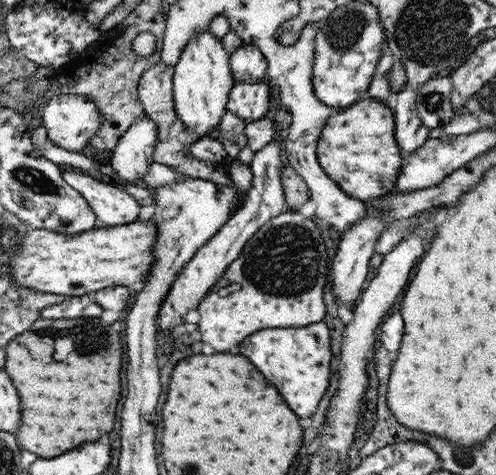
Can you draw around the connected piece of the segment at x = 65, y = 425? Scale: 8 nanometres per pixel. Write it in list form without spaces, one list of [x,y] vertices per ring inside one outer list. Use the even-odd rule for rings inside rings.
[[[40,317],[6,346],[6,352],[6,372],[16,380],[16,388],[20,388],[20,398],[24,400],[24,428],[20,428],[16,436],[26,450],[40,458],[52,458],[80,446],[84,440],[98,440],[114,428],[114,410],[122,388],[122,344],[120,336],[110,326],[102,326],[100,318],[54,320]]]

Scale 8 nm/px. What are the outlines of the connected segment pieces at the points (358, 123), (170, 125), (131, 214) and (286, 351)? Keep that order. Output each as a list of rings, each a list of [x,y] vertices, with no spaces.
[[[374,98],[360,99],[327,120],[319,138],[319,163],[350,198],[367,202],[384,198],[398,186],[405,162],[394,130],[394,114],[390,108]]]
[[[160,62],[144,72],[142,81],[139,83],[139,100],[143,103],[145,114],[150,115],[152,120],[159,124],[159,142],[155,146],[154,162],[176,168],[176,170],[184,172],[186,176],[190,176],[190,179],[211,180],[215,181],[216,184],[226,184],[226,186],[234,188],[232,185],[233,174],[228,173],[229,161],[206,161],[196,159],[188,153],[187,149],[204,137],[194,132],[188,132],[187,125],[178,115],[178,110],[175,108],[174,74],[175,68],[172,65]]]
[[[68,168],[64,180],[83,193],[98,217],[100,228],[119,227],[135,223],[141,204],[124,189],[110,184],[105,178],[88,175],[81,170]]]
[[[324,321],[303,328],[268,328],[264,332],[256,332],[256,336],[248,336],[240,346],[240,354],[248,356],[280,392],[284,392],[284,400],[300,412],[300,418],[310,418],[316,412],[318,402],[322,400],[328,378],[330,378],[330,336]]]

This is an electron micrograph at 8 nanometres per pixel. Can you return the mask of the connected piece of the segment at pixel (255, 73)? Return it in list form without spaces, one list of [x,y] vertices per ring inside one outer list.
[[[243,43],[231,54],[231,71],[235,81],[253,83],[266,80],[267,57],[256,45]]]

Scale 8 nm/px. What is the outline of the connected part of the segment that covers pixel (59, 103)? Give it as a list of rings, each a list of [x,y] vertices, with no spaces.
[[[66,93],[54,95],[40,110],[42,111],[42,126],[47,129],[47,136],[51,142],[56,143],[61,149],[70,151],[85,152],[104,122],[104,114],[100,112],[99,106],[84,95]]]

